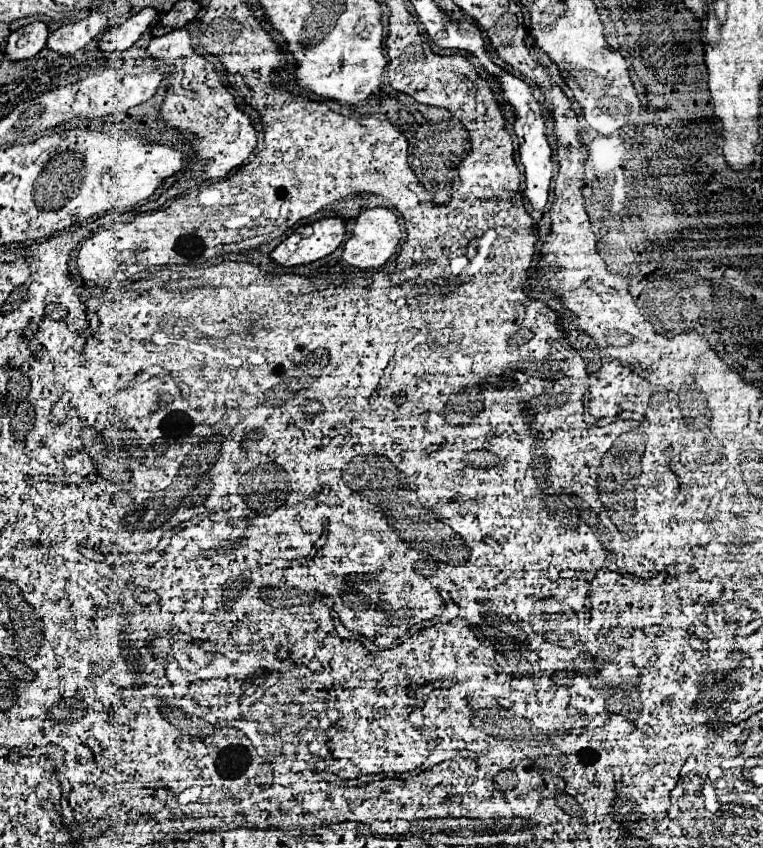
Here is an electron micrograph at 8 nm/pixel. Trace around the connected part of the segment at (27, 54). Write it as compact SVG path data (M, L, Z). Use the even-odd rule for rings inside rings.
M31 22L11 32L5 48L5 56L9 60L27 60L35 56L47 42L49 26L45 22Z

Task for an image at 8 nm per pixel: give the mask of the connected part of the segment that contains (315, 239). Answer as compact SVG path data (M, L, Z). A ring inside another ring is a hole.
M331 216L313 222L313 234L301 236L301 232L293 232L287 240L283 240L273 252L271 260L281 266L297 266L309 264L327 254L335 252L343 242L347 232L347 218Z

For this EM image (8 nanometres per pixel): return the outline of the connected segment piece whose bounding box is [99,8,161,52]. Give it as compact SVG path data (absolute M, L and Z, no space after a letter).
M143 8L139 14L131 16L131 18L125 20L123 24L111 26L111 28L103 34L103 38L99 40L99 48L101 48L101 50L109 50L109 52L131 48L131 46L141 38L141 34L143 34L159 16L161 16L161 14L159 14L155 8Z

